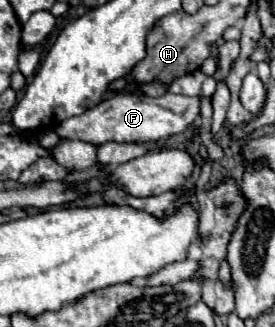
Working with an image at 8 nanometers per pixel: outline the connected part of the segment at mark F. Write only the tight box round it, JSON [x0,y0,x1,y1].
[54,93,202,147]

